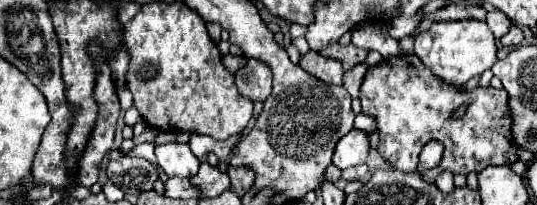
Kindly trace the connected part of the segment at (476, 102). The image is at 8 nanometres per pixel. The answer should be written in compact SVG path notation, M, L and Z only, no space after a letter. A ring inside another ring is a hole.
M404 53L392 59L384 59L380 65L374 65L368 69L364 83L360 87L360 101L362 101L362 111L372 115L378 121L378 131L380 131L380 145L378 151L380 155L394 167L404 173L416 173L418 165L418 155L422 147L436 139L444 143L444 161L434 169L422 173L422 179L426 183L434 183L436 175L442 171L452 171L452 175L468 175L468 173L480 173L488 165L512 165L518 161L518 145L512 137L512 113L510 113L510 97L502 89L494 87L476 87L470 93L460 93L456 87L448 87L446 83L440 83L432 71L428 71L420 59L412 53ZM460 105L468 105L466 113L460 119L450 119L452 111Z

